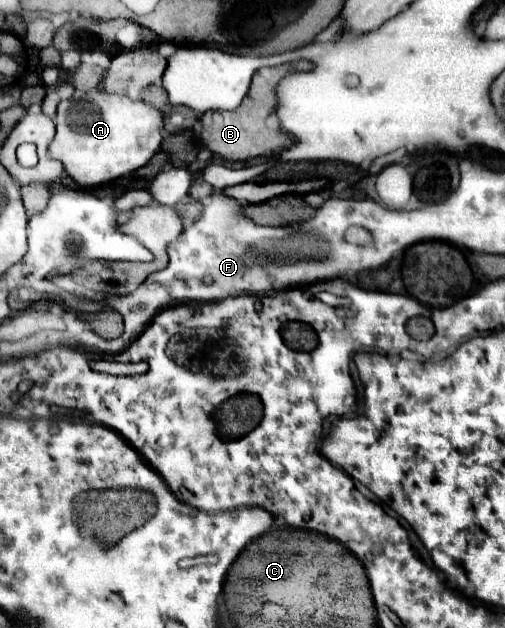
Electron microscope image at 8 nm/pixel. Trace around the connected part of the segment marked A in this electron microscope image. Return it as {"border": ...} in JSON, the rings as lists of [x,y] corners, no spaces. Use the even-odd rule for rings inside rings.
{"border":[[[90,91],[78,99],[62,101],[54,121],[56,137],[50,143],[50,153],[62,161],[66,173],[82,187],[134,173],[158,153],[164,139],[164,113],[160,109],[106,91]]]}

